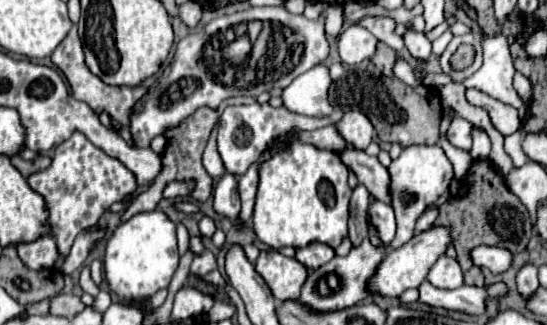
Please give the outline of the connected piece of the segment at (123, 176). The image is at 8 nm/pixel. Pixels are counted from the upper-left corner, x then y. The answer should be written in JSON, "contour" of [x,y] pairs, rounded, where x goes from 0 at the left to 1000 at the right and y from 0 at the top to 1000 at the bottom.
{"contour":[[[135,406],[121,437],[113,437],[88,523],[66,529],[51,548],[51,566],[80,603],[91,646],[91,695],[106,751],[106,825],[117,812],[139,726],[179,683],[179,671],[216,615],[227,615],[249,585],[245,535],[212,486],[186,468],[186,455],[172,449],[154,412]]]}

